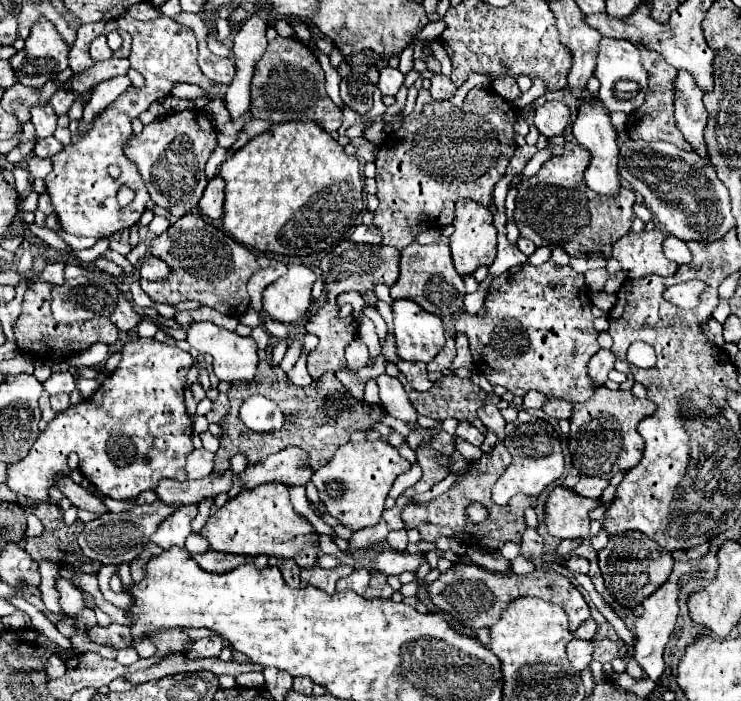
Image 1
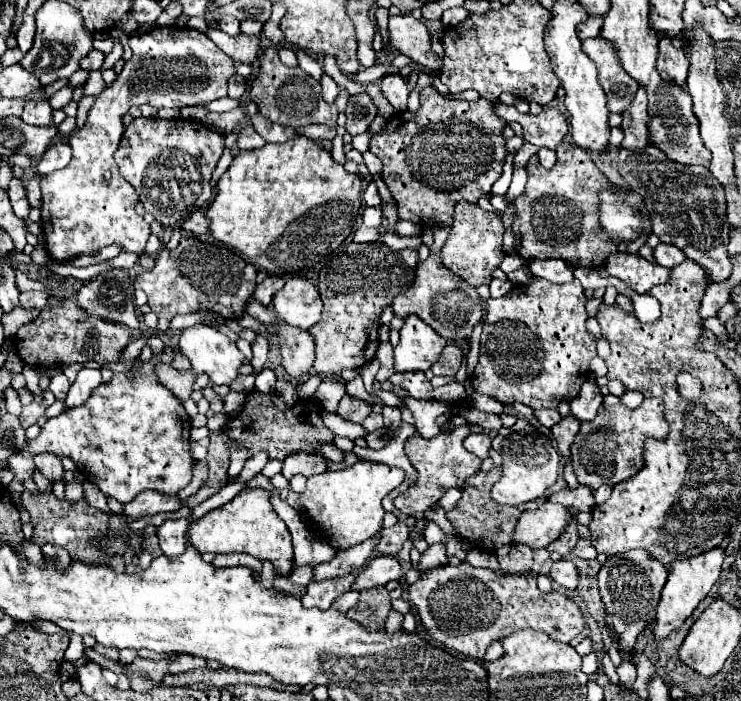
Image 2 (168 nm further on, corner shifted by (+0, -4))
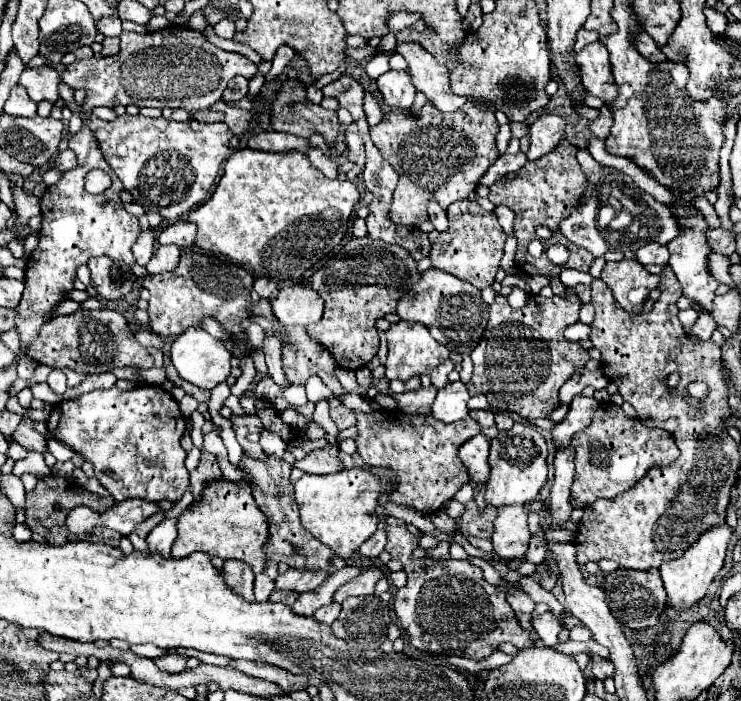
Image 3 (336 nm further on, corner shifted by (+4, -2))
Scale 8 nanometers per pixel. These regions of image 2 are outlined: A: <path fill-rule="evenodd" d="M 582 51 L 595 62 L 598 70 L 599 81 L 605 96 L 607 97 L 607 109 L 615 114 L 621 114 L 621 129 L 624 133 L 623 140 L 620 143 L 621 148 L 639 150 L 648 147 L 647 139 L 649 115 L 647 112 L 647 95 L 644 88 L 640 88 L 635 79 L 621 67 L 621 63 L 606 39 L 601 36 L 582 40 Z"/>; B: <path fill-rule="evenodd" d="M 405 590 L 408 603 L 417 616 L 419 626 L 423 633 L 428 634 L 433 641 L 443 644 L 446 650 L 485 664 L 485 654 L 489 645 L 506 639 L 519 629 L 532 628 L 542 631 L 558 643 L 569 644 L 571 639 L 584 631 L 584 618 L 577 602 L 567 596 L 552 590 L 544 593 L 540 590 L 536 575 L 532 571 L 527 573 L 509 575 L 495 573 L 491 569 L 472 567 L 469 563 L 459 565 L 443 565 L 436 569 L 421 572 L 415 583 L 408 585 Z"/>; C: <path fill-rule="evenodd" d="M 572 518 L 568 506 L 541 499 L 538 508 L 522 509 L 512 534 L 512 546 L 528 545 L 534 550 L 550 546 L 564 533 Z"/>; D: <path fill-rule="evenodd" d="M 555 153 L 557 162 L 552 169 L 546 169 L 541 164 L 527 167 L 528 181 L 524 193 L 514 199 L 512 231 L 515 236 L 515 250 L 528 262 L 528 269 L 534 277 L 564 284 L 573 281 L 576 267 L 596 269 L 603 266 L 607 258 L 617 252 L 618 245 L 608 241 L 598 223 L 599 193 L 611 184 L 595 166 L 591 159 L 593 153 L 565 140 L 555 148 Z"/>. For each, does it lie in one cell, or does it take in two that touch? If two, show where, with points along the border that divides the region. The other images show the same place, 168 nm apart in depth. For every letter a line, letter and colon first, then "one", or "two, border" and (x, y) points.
A: two, border (640, 88), (630, 101), (621, 114)
B: one
C: one
D: two, border (528, 262), (535, 258), (560, 258), (573, 268)

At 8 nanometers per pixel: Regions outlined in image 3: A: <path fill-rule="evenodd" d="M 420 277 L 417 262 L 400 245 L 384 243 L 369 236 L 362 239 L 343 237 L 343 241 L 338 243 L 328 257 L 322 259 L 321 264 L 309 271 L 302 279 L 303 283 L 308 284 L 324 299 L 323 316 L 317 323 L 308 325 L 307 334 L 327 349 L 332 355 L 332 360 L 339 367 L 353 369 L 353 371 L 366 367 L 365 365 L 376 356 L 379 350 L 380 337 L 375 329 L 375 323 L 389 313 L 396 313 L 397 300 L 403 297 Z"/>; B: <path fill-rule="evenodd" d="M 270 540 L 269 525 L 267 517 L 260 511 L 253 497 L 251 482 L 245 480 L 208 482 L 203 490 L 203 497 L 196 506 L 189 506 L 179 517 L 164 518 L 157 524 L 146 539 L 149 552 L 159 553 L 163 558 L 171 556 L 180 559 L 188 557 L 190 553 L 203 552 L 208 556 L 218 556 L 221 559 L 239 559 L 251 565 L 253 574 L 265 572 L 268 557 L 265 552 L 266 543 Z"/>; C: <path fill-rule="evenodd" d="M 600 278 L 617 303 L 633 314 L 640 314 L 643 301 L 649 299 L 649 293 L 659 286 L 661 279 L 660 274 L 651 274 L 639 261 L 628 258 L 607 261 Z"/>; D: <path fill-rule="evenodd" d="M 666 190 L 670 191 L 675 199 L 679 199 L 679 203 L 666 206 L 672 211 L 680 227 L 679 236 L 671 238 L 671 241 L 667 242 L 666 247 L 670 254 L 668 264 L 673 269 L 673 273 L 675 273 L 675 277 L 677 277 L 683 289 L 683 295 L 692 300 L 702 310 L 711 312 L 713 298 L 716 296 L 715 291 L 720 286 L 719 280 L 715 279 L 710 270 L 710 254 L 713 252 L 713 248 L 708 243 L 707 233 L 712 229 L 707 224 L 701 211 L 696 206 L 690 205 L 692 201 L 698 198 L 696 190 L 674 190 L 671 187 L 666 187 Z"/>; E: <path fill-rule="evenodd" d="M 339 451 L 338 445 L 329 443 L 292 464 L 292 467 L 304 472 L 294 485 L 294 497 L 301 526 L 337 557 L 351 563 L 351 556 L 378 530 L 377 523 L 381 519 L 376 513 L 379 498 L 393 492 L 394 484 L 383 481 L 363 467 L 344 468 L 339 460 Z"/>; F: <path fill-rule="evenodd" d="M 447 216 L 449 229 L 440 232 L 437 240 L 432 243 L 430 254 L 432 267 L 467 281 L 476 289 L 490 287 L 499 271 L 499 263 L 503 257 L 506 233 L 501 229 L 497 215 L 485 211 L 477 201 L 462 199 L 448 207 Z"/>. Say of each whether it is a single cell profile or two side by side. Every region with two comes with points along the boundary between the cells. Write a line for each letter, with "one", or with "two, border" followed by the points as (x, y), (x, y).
A: one
B: two, border (178, 518), (176, 521), (176, 537), (170, 548), (171, 555)
C: one
D: one
E: two, border (344, 468), (332, 473), (304, 474)
F: one

